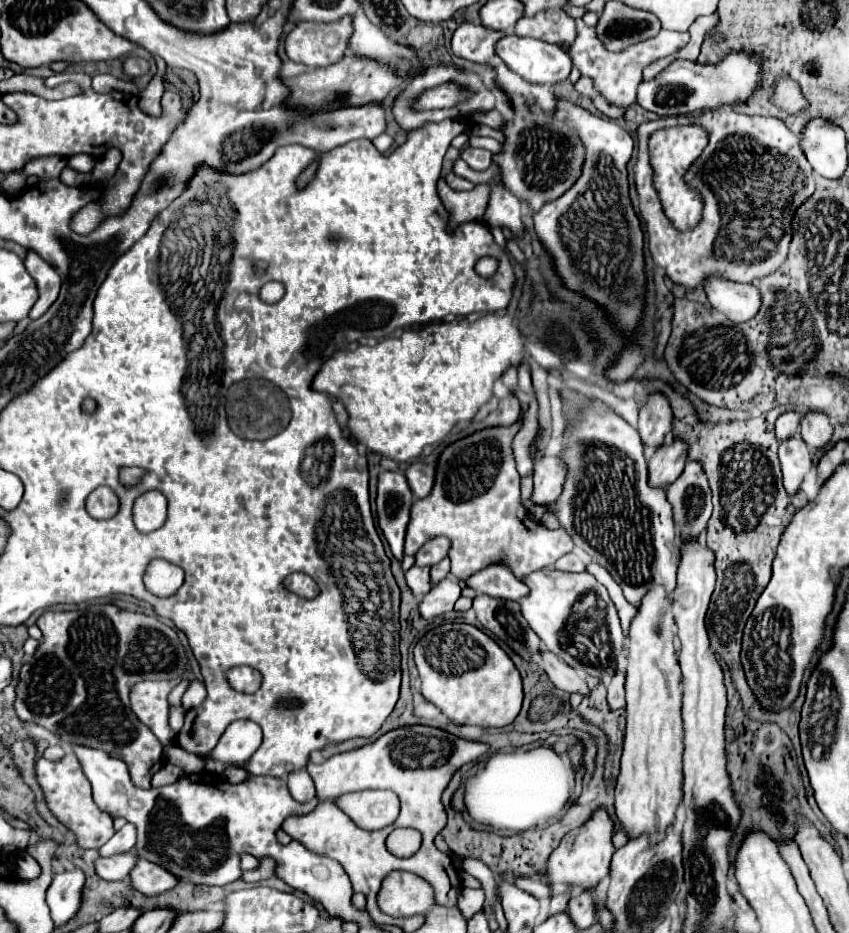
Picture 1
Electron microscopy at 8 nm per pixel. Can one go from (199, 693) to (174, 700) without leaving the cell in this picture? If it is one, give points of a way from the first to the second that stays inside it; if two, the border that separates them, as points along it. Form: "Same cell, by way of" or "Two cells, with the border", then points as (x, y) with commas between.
Two cells, with the border (182, 706), (182, 698), (185, 694), (185, 691), (187, 690), (188, 684), (190, 683), (190, 679)

